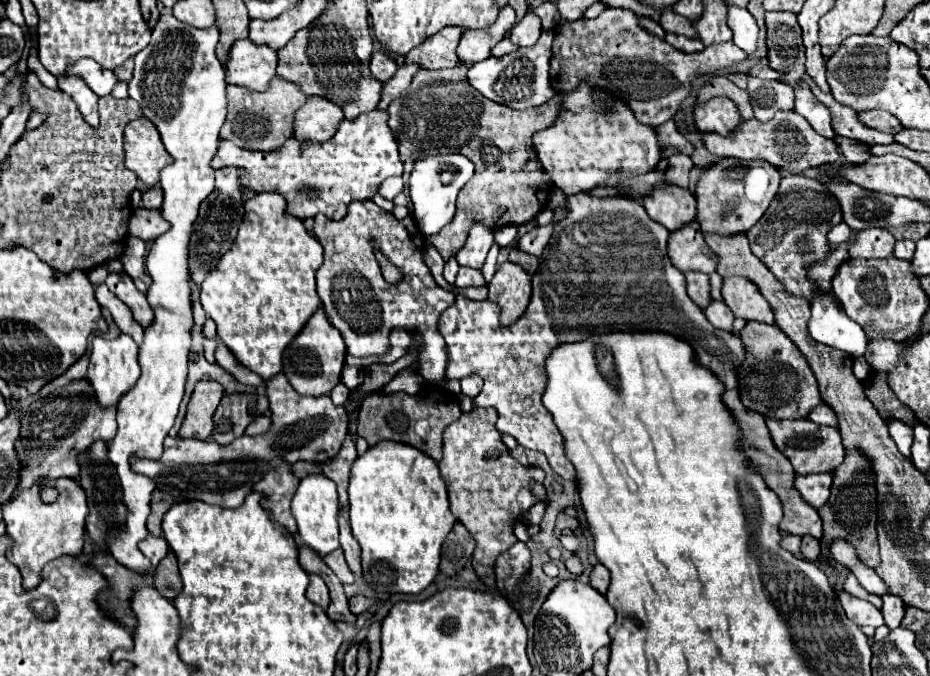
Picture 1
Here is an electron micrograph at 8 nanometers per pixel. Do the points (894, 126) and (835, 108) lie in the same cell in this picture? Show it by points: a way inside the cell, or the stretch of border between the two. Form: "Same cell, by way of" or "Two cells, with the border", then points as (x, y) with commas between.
Two cells, with the border (857, 112), (858, 119), (866, 127), (894, 136)

